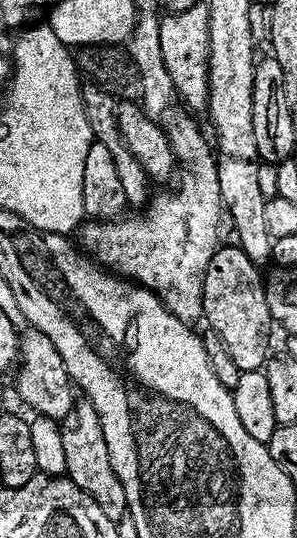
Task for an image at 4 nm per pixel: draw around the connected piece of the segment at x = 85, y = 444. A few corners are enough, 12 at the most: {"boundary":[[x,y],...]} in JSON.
{"boundary":[[74,406],[61,436],[67,477],[119,520],[127,497],[99,417]]}

